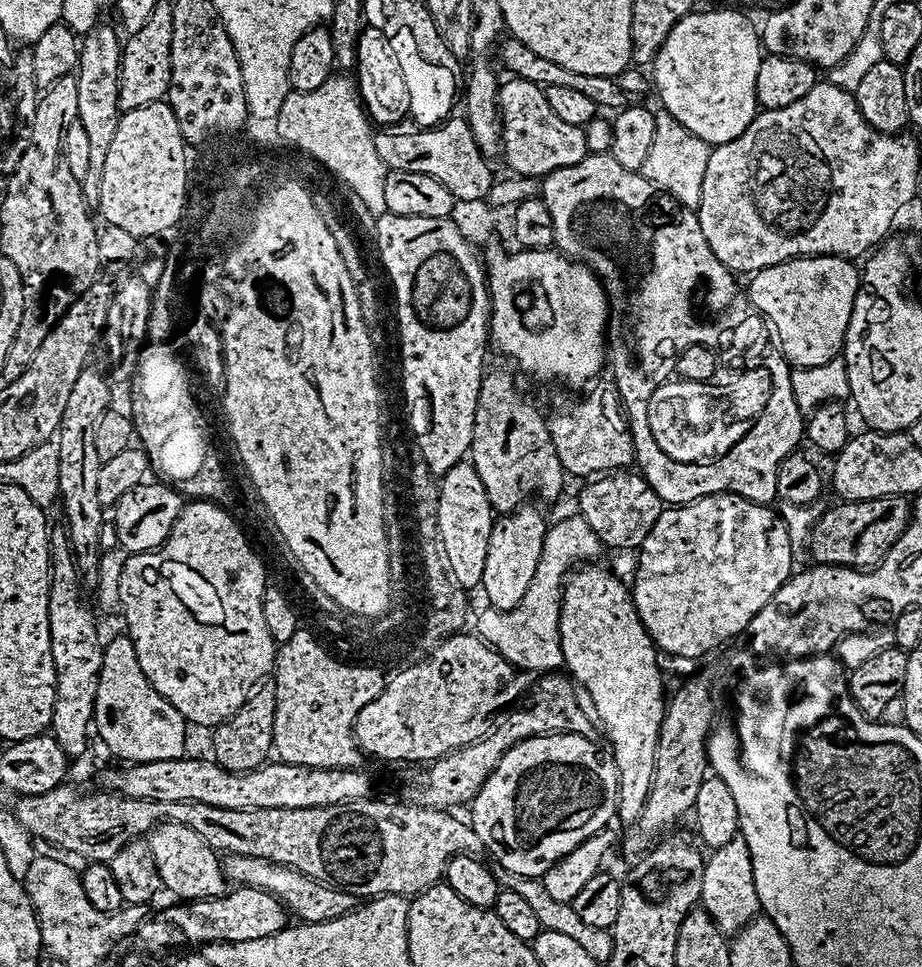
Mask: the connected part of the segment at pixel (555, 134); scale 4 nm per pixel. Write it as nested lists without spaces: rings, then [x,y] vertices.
[[[505,79],[496,95],[496,102],[500,105],[502,160],[513,168],[511,171],[517,177],[543,178],[551,172],[574,166],[589,155],[587,131],[570,126],[570,122],[562,122],[562,118],[550,110],[544,89],[534,82]]]

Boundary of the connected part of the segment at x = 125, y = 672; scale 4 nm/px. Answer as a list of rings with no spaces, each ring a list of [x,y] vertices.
[[[126,634],[116,636],[103,645],[104,661],[98,678],[94,732],[117,756],[120,762],[145,764],[163,760],[179,760],[185,755],[184,743],[188,740],[188,728],[184,715],[162,698],[158,690],[142,674],[134,650],[134,642]]]

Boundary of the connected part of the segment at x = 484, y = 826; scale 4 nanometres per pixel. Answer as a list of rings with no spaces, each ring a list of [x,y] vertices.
[[[553,732],[520,740],[509,748],[478,794],[472,797],[472,828],[482,838],[484,852],[492,855],[503,871],[525,878],[542,878],[562,857],[581,848],[593,836],[601,835],[604,827],[617,819],[620,779],[615,763],[608,758],[603,760],[590,741],[588,736],[579,736],[577,732]]]

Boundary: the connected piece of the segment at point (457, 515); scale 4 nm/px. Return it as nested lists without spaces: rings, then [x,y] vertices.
[[[471,463],[455,464],[439,481],[438,544],[446,567],[455,583],[465,590],[479,589],[482,570],[486,566],[486,550],[490,542],[494,513],[486,498],[486,490]]]

